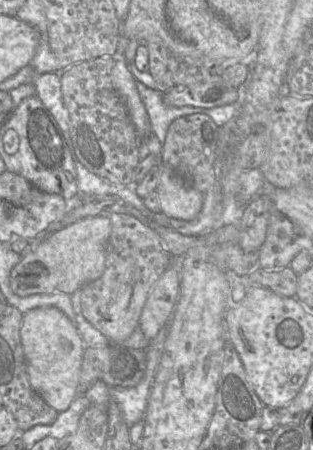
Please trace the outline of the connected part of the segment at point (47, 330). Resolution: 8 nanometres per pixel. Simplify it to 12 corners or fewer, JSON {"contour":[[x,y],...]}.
{"contour":[[58,308],[23,314],[30,385],[57,412],[78,395],[86,348]]}

